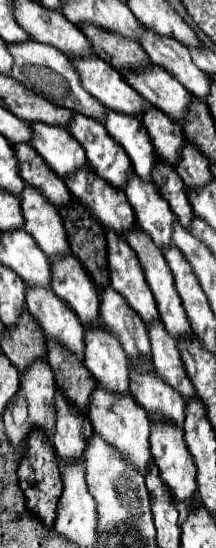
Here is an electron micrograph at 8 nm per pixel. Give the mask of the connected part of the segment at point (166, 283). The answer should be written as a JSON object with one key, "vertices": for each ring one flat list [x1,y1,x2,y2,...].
{"vertices":[[135,227,135,231,131,231,129,235,125,235,127,243,131,245,131,249,137,253,139,257,139,263,143,267,143,273,145,273,145,279,147,279,147,285,157,301,157,309,159,309,159,317,165,325,165,331,173,337,173,339,185,339,185,337,191,337,191,327,189,327,189,319,187,319,187,313,181,305,181,299,173,287,173,275,171,275,171,269,167,267,167,261,163,257,163,253,155,247,155,243,151,243,151,239,147,239,149,235,145,235,139,227]]}

